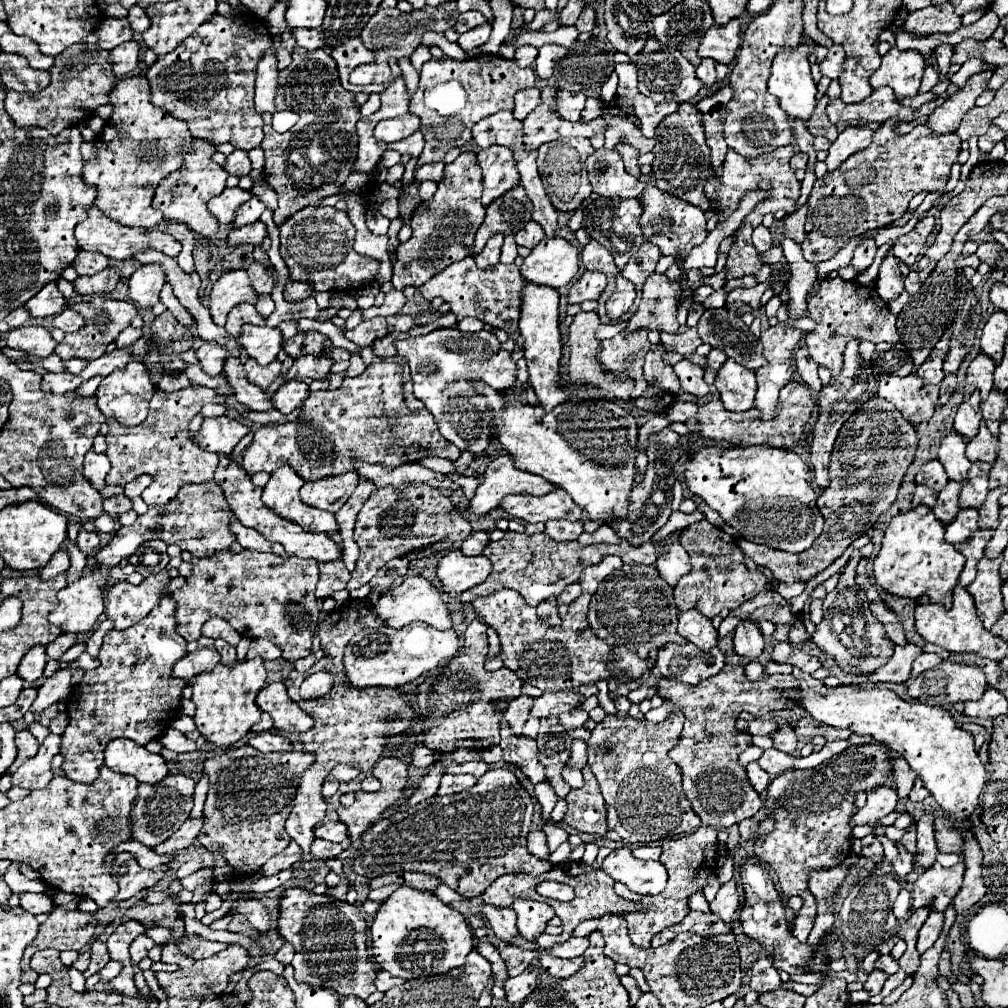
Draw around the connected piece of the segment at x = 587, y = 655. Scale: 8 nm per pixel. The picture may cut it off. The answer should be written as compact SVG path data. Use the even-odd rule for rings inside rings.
M606 556L600 564L590 566L582 572L582 594L570 604L566 616L562 618L560 626L546 626L538 620L536 608L528 606L526 600L514 590L500 590L498 594L490 594L486 598L476 598L472 602L476 616L494 628L500 636L502 644L502 662L504 668L516 672L522 682L528 682L540 690L558 692L558 690L576 690L580 686L592 686L598 680L610 680L624 676L626 680L638 680L646 672L654 668L648 658L640 658L636 652L628 650L626 646L610 646L604 640L598 640L592 632L586 614L592 594L596 592L598 584L614 570L622 568L622 560L618 556ZM612 662L616 670L608 666Z

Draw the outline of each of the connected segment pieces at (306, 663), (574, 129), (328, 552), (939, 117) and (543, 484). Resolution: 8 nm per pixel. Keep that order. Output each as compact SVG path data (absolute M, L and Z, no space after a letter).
M316 650L316 652L310 652L310 656L306 656L306 658L302 658L302 660L298 660L298 662L294 662L294 668L298 670L298 672L306 672L306 670L310 670L320 658L324 656L324 652L322 650Z
M548 86L542 90L542 106L530 114L524 122L524 148L526 150L538 150L542 144L558 140L558 138L570 138L570 136L582 136L592 138L592 122L566 122L558 118L556 114L550 114L550 98L556 94L556 88Z
M218 454L220 458L220 464L214 472L214 482L220 486L220 478L230 478L226 480L226 486L220 486L224 490L224 496L226 496L226 502L230 506L230 510L234 512L234 516L248 528L254 528L258 530L268 542L278 542L284 546L286 554L290 556L298 556L298 558L314 558L318 562L330 562L334 558L340 558L340 548L332 542L332 538L328 534L316 534L316 532L306 532L302 526L290 522L290 520L284 520L284 518L278 518L276 514L270 514L270 510L266 510L264 502L260 500L260 494L262 494L262 488L256 488L252 486L250 480L244 480L244 478L250 478L246 472L242 472L242 468L238 468L238 464L226 456L226 454Z
M980 72L970 76L970 80L966 82L966 86L956 92L954 96L950 96L944 106L938 106L934 110L932 116L928 116L928 128L934 134L950 134L958 128L962 116L974 108L976 98L988 88L988 80L990 80L990 72Z
M498 456L490 462L482 484L474 500L470 502L470 512L484 516L498 506L498 502L508 494L526 494L526 496L544 496L554 490L554 484L534 476L530 472L522 472L514 466L512 456Z

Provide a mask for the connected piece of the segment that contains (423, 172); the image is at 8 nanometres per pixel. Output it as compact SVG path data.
M432 164L432 166L422 166L416 170L416 180L424 182L424 180L432 180L432 182L440 182L444 178L444 164Z

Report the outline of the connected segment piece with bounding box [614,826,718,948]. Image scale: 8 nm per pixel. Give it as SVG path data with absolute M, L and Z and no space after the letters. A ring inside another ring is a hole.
M700 826L694 834L682 836L682 838L674 838L674 840L664 840L662 842L662 856L660 862L666 866L668 870L668 884L666 890L658 896L640 896L634 894L630 890L626 890L626 886L622 886L620 882L614 884L614 890L618 896L622 896L624 900L636 902L640 906L640 910L636 912L626 912L624 920L628 922L628 930L630 930L630 938L636 946L648 948L652 936L656 936L658 932L678 924L688 912L688 896L702 890L708 882L708 878L714 874L716 870L716 854L718 854L718 842L716 842L716 830L708 828L708 826Z

